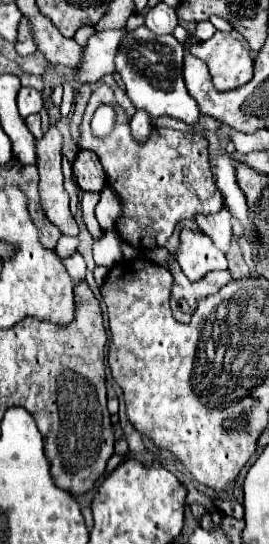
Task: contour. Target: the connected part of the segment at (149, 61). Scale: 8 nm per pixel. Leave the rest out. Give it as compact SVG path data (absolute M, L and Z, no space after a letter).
M139 25L123 35L123 41L115 55L115 69L121 75L125 93L129 95L135 109L145 109L151 119L167 115L181 119L187 125L197 123L201 113L183 81L183 53L183 45L173 35L159 37L145 25Z

